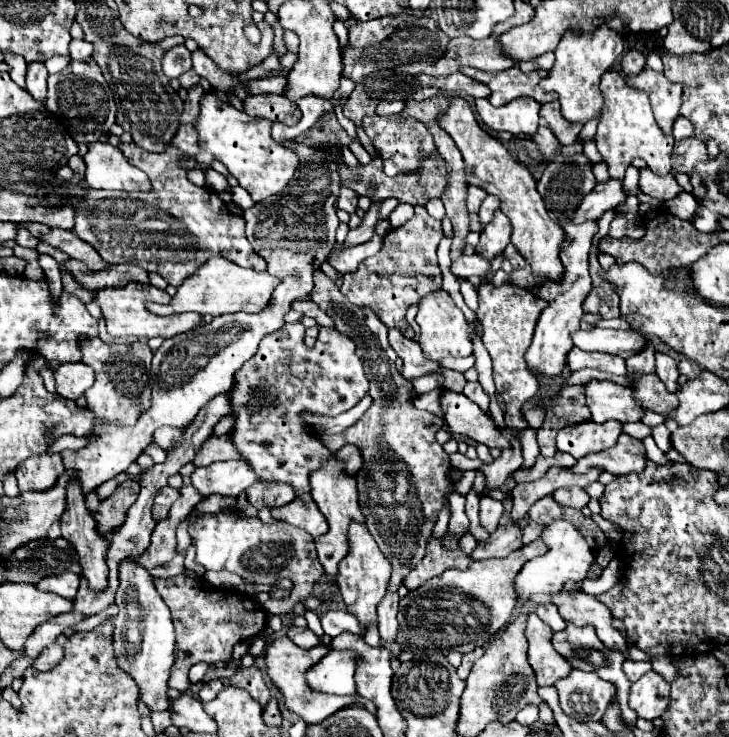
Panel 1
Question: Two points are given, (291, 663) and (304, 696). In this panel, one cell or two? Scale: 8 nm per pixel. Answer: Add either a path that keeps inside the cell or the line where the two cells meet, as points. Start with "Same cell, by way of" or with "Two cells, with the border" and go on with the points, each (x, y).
Same cell, by way of (291, 681)

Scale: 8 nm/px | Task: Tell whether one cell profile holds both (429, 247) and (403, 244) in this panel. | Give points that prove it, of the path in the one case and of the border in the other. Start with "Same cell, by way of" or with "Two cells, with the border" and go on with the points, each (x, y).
Same cell, by way of (416, 242)

